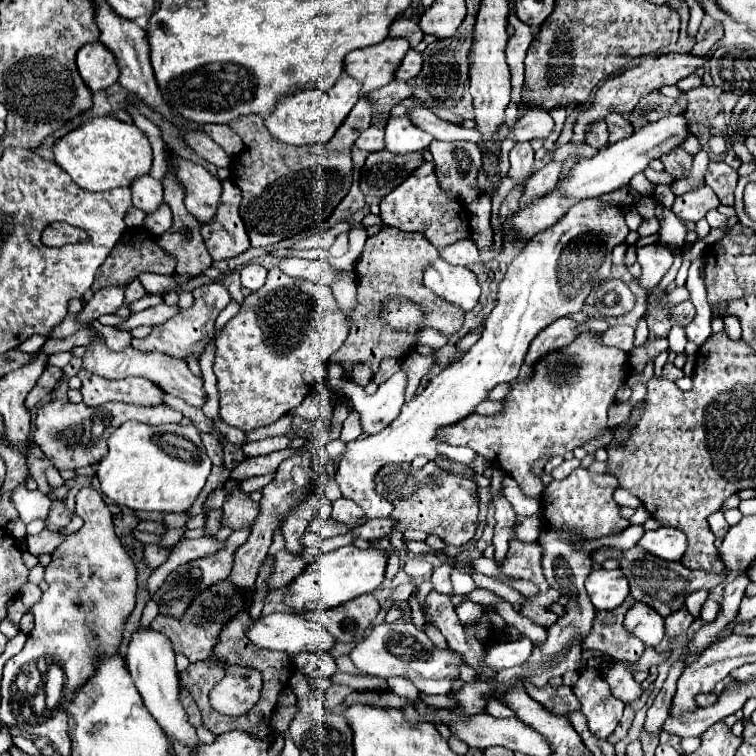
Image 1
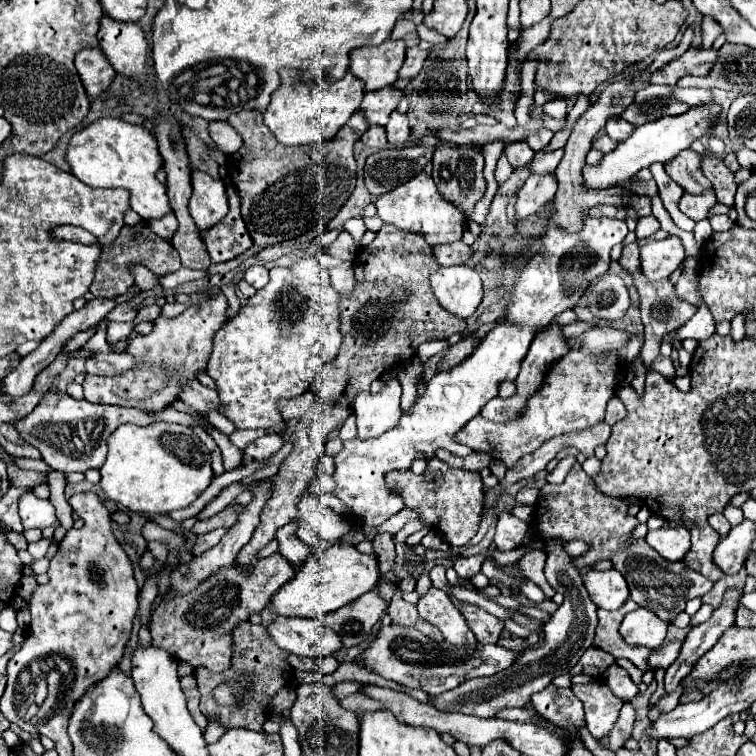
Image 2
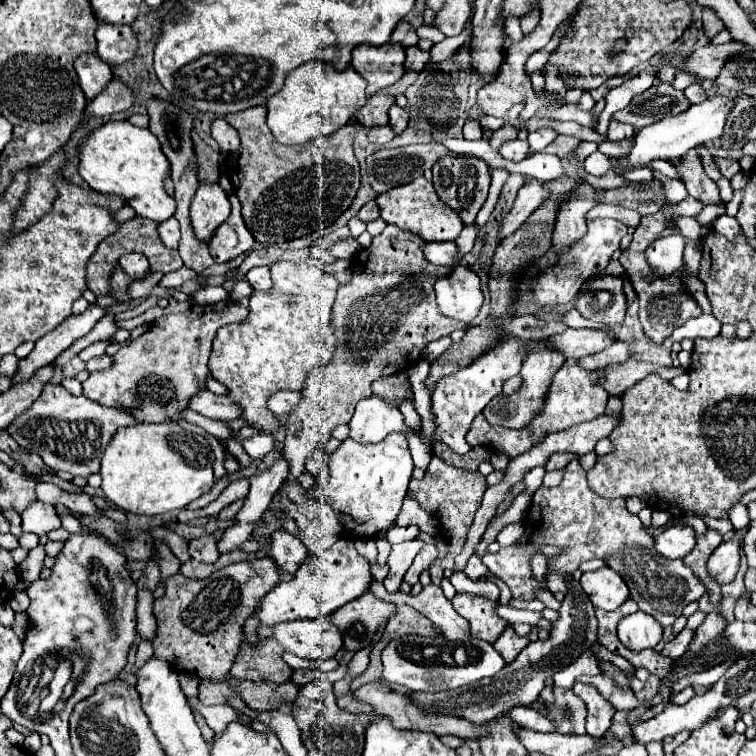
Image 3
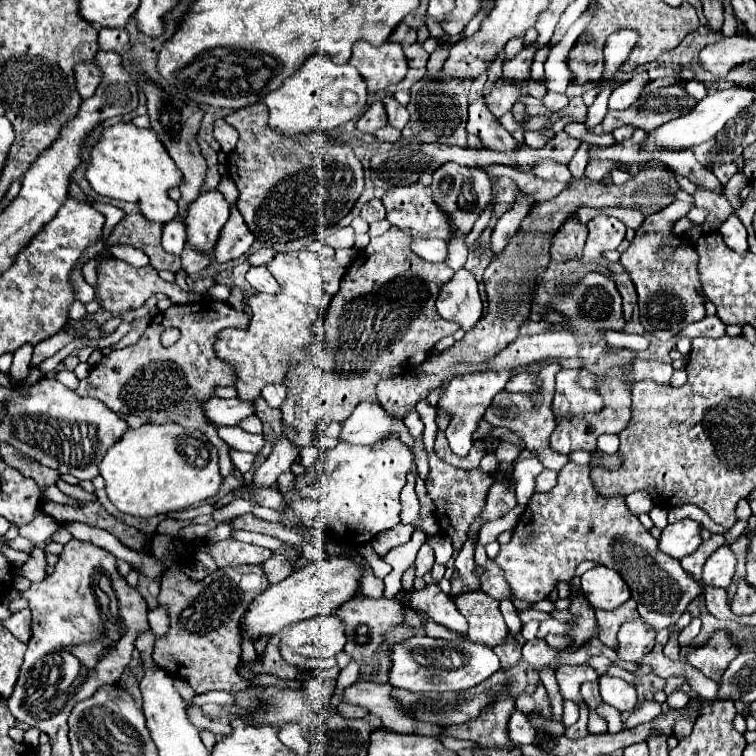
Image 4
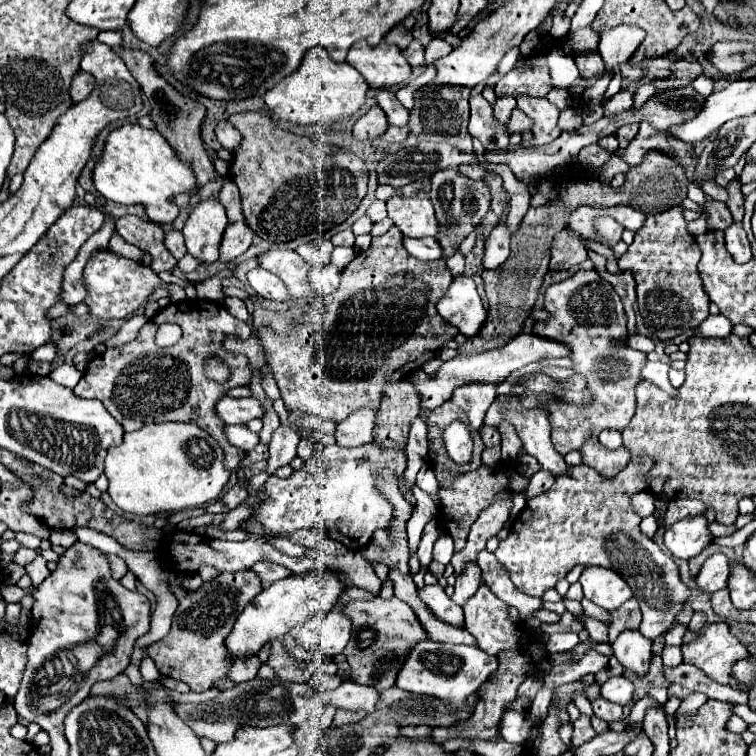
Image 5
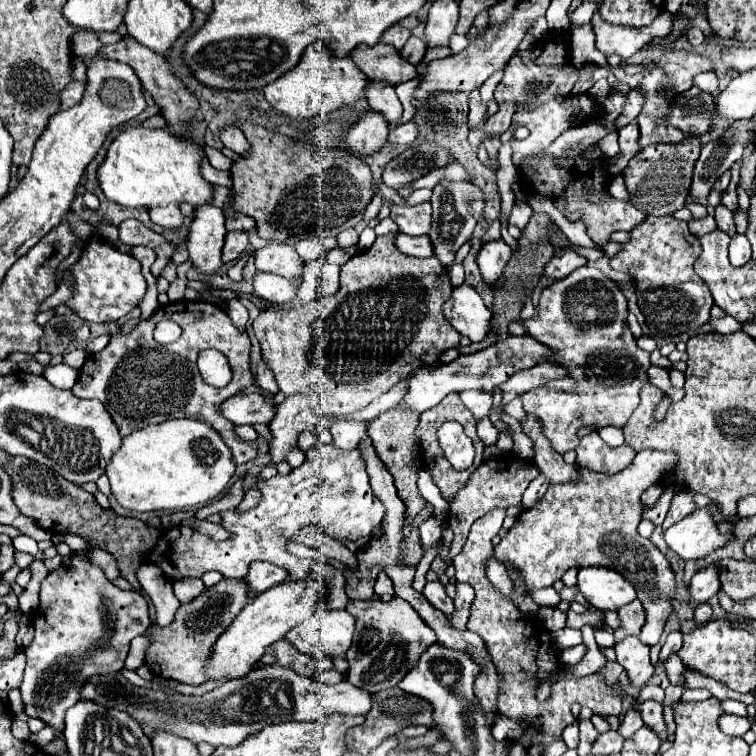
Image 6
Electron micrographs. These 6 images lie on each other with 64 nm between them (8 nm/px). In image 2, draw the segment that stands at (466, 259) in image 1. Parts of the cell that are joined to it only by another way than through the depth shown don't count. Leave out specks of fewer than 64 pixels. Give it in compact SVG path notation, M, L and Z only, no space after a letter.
M456 242L456 244L444 244L444 246L436 246L434 248L436 260L444 266L452 266L452 264L468 264L472 260L472 248L464 242Z

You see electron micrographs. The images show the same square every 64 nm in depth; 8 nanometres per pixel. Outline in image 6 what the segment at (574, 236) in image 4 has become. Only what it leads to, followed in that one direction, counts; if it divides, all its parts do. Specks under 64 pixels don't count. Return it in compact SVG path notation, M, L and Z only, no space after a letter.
M556 248L556 256L546 264L546 276L560 280L574 272L576 268L584 266L588 260L570 248Z

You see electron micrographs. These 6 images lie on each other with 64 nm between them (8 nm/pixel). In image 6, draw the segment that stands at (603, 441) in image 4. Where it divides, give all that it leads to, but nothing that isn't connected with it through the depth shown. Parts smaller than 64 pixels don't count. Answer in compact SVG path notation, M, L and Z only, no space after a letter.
M606 426L606 428L602 428L598 434L600 434L600 438L602 438L608 446L612 446L612 448L624 444L622 430L618 430L618 428L614 428L614 426Z

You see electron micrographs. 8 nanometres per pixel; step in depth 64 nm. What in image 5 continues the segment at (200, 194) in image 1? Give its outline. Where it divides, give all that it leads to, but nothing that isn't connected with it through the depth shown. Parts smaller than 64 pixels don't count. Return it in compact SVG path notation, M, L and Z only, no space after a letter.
M208 198L198 202L186 224L184 224L184 240L188 252L202 262L218 260L218 246L228 224L226 208L218 198Z

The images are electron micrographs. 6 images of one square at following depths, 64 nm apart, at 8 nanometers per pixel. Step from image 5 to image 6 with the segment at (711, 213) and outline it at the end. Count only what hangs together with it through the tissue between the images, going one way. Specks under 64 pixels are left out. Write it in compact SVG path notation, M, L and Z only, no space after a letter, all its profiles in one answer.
M718 204L714 208L714 218L716 218L716 224L718 224L718 230L724 230L726 234L734 234L736 228L734 228L734 218L732 218L732 212L724 206L724 204Z

